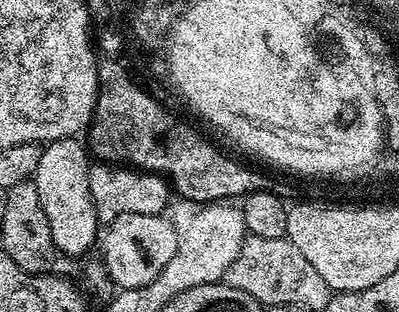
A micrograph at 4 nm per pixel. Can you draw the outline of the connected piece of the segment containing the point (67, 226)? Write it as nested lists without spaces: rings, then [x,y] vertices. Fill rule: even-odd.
[[[76,137],[55,139],[41,150],[34,182],[38,195],[42,197],[42,207],[46,209],[46,219],[50,221],[50,231],[54,233],[56,250],[61,256],[84,255],[98,243],[102,231],[102,220],[96,216],[94,197],[90,189],[93,172],[88,168],[90,151],[80,144]]]

